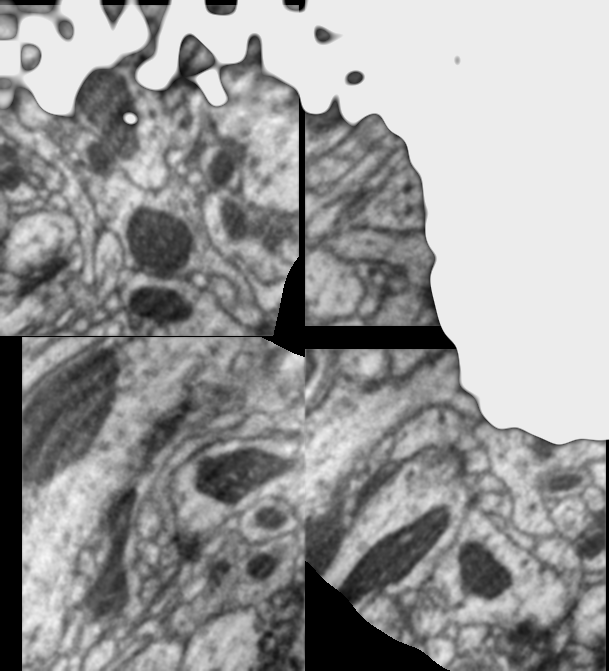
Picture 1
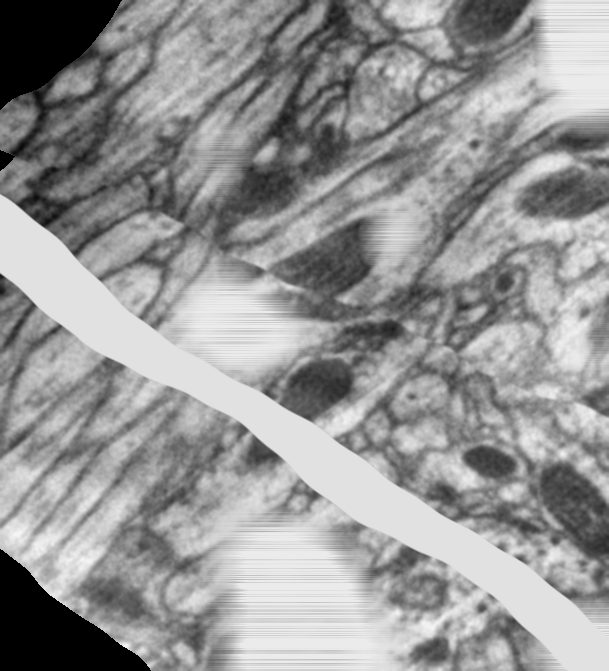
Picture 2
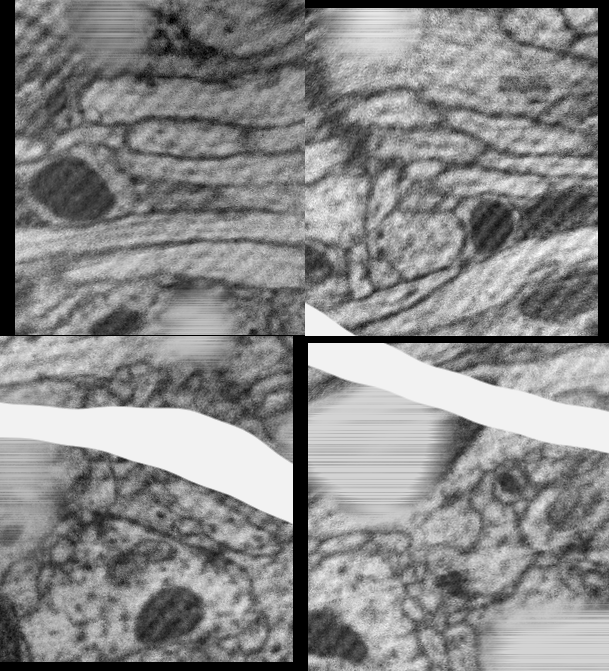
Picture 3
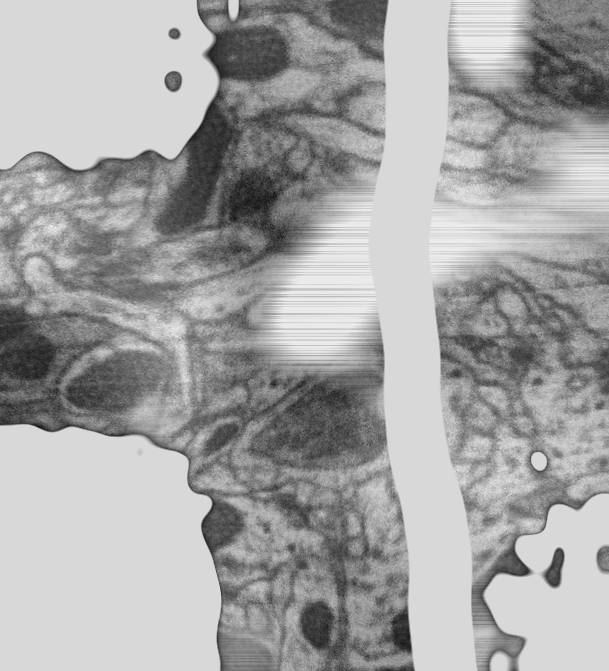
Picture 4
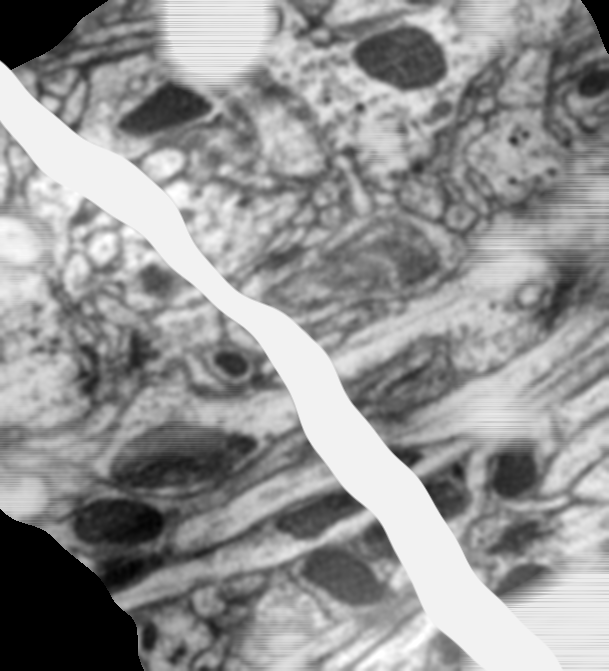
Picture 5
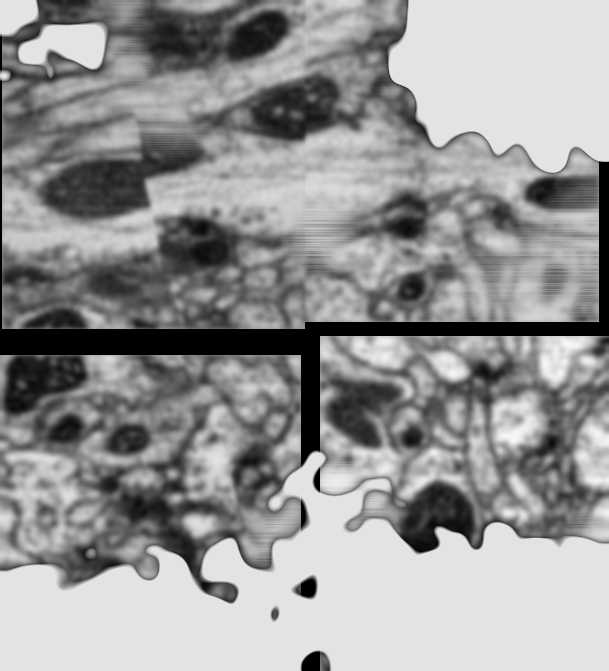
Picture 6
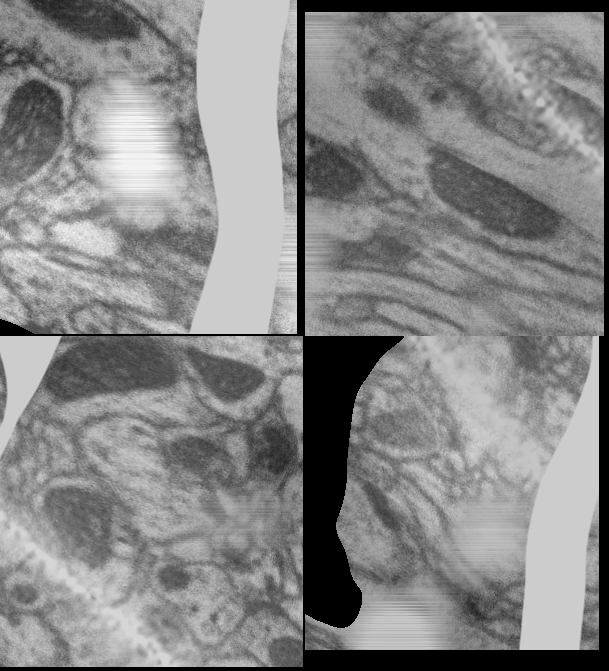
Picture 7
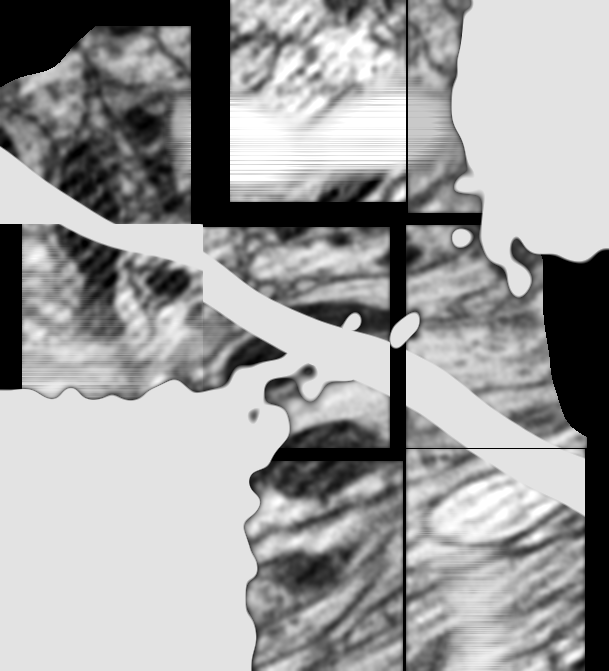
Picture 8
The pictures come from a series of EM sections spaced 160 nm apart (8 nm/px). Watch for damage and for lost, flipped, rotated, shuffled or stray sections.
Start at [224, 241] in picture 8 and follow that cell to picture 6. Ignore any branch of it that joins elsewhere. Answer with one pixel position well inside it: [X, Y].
[255, 390]

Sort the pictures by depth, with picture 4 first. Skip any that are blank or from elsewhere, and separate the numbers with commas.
4, 5, 3, 2, 8, 7, 6, 1

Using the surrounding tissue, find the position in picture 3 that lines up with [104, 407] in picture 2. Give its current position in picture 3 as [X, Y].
[246, 187]

